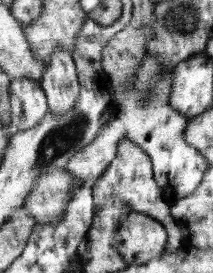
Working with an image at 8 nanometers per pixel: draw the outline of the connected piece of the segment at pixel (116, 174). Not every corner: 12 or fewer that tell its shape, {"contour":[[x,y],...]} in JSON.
{"contour":[[131,140],[93,187],[95,210],[125,201],[160,221],[163,257],[186,247],[154,181],[149,155]]}

